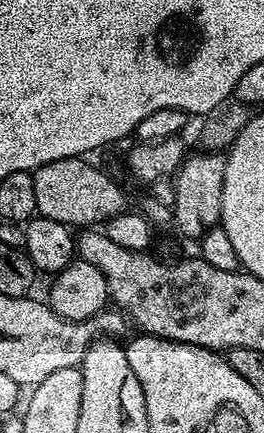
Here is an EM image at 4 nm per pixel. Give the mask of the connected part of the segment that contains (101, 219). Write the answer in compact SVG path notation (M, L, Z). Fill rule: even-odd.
M85 158L61 159L52 161L48 165L39 167L33 172L34 184L36 185L36 212L43 219L60 221L71 229L90 229L95 225L105 224L106 220L121 215L127 210L126 195L122 192L122 187L114 179L109 179L104 172L92 164L86 163Z

